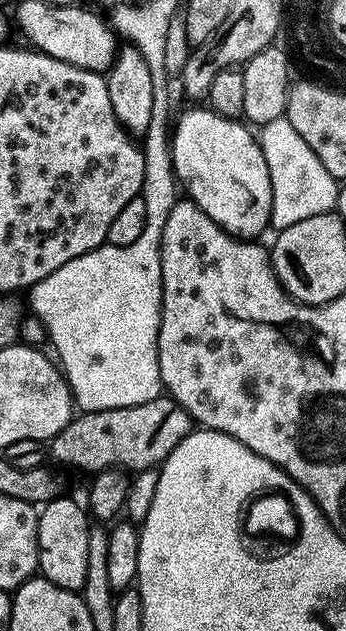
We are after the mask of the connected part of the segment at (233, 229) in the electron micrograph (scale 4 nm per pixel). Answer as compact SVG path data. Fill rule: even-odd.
M211 107L203 108L188 109L180 118L175 118L174 128L170 133L172 168L179 184L188 188L187 196L195 201L198 207L202 207L202 211L206 211L206 215L210 215L214 223L218 223L233 237L259 238L259 233L264 228L269 228L272 219L272 184L257 134L243 120L223 117Z

